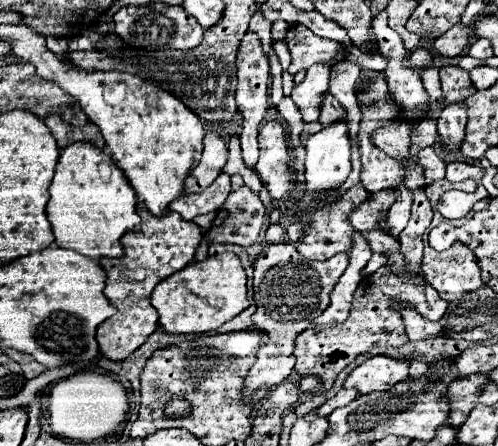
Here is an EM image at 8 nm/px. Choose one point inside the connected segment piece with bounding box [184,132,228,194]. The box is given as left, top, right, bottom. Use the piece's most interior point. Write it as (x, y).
(214, 157)

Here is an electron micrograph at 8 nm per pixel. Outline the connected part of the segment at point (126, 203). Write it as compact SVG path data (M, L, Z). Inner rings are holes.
M78 142L62 150L50 186L46 216L52 224L54 244L88 258L124 256L120 238L128 230L140 228L140 216L136 212L136 196L132 186L106 152L88 142Z

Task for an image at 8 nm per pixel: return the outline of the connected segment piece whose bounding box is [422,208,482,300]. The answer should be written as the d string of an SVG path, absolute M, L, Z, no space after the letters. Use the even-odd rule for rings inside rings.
M435 208L433 210L431 225L423 236L424 256L422 258L422 270L424 270L424 276L426 276L428 284L434 286L434 288L438 288L438 294L440 294L444 300L456 300L456 298L464 296L466 292L474 292L474 290L478 290L478 288L482 286L480 266L476 264L476 258L474 258L474 254L470 252L470 248L464 248L460 242L454 242L454 244L452 244L448 250L444 250L444 252L436 252L436 250L430 248L428 244L428 234L429 231L437 225L439 216L439 212Z

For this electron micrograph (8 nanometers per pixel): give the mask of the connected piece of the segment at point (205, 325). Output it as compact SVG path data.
M222 252L188 264L154 288L152 306L158 310L160 326L168 334L204 334L220 328L250 306L246 296L246 272L240 258L234 252Z

